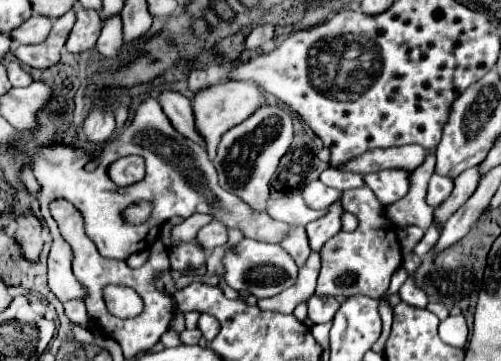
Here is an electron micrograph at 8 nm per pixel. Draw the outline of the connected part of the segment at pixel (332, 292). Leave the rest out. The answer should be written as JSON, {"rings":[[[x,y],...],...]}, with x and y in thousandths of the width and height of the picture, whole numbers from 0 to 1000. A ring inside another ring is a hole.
{"rings":[[[733,521],[689,526],[681,543],[685,576],[713,598],[717,632],[709,643],[677,643],[641,687],[641,753],[633,776],[633,820],[697,825],[705,814],[729,814],[737,825],[760,825],[776,798],[776,770],[800,737],[800,681],[792,665],[792,632],[760,598],[760,565]]]}

